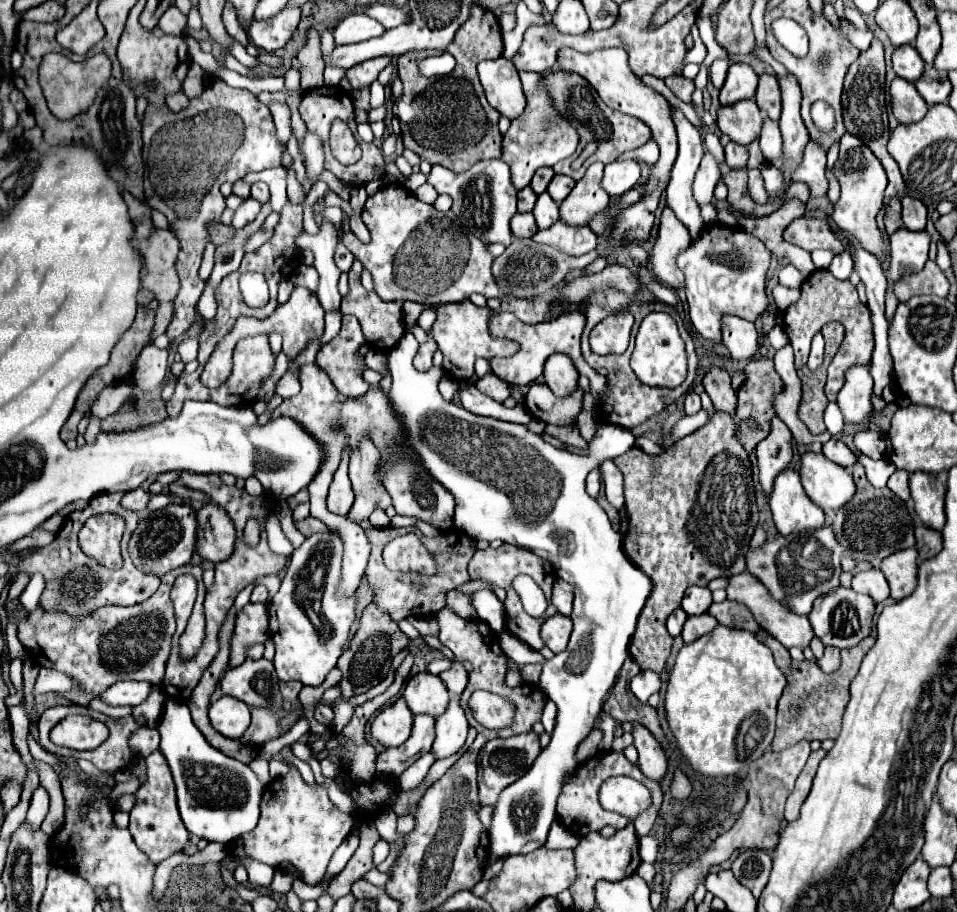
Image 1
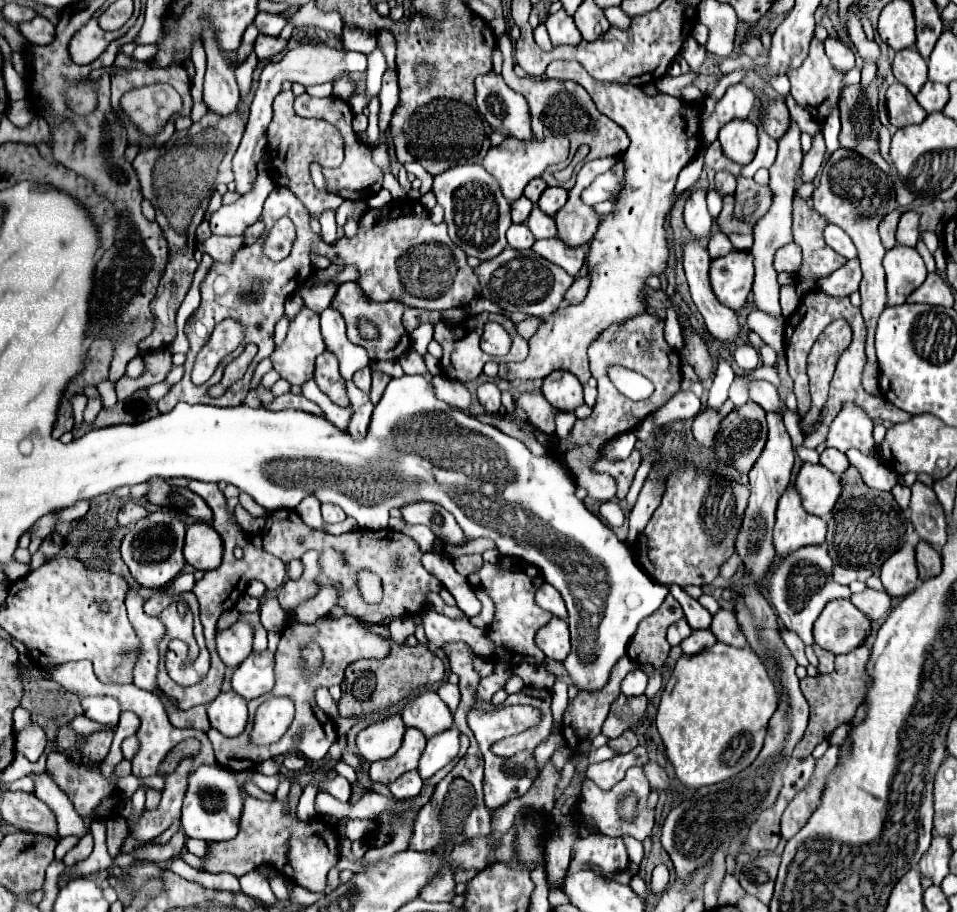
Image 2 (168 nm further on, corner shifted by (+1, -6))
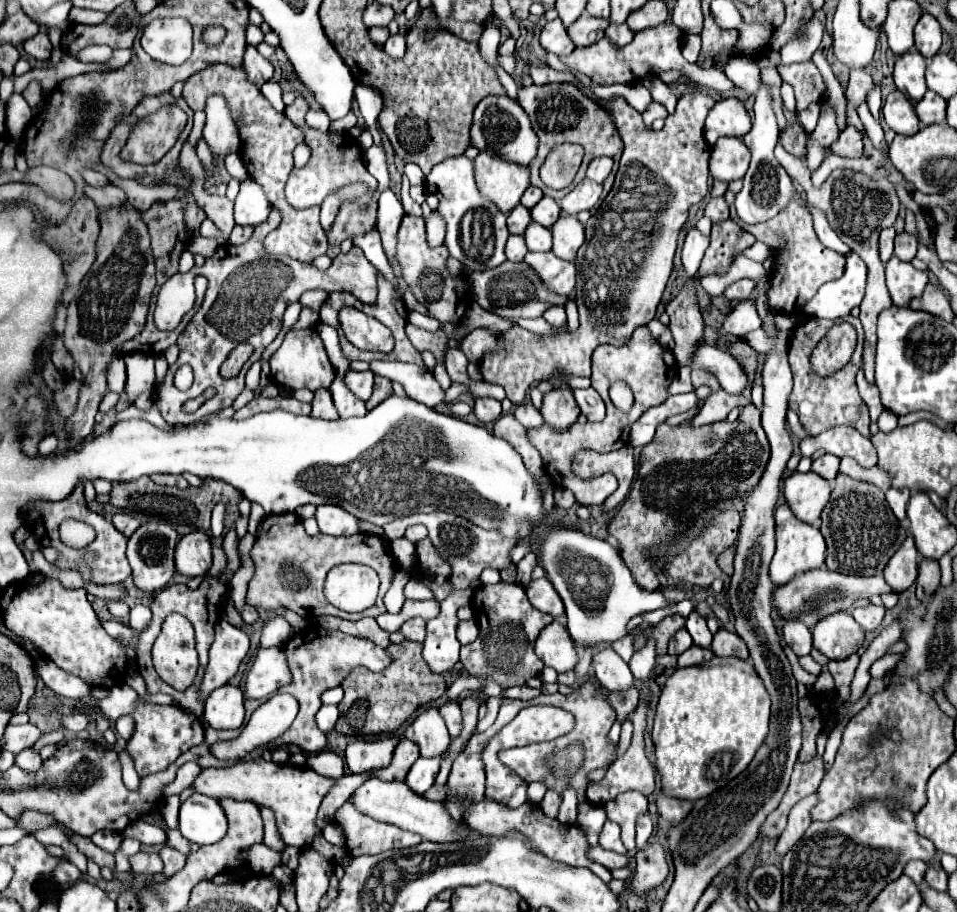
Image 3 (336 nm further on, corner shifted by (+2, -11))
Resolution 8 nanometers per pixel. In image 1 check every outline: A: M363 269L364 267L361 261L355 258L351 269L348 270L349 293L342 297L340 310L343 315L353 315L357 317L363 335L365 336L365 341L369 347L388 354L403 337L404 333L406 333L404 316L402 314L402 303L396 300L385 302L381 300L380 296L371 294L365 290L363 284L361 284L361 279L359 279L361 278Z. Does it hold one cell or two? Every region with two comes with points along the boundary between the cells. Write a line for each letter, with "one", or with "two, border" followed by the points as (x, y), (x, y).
A: one

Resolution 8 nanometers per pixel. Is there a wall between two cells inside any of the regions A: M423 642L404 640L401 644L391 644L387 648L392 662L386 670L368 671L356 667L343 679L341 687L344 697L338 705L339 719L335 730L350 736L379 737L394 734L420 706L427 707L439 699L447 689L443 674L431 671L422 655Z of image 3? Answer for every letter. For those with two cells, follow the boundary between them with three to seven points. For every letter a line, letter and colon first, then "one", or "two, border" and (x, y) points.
A: one

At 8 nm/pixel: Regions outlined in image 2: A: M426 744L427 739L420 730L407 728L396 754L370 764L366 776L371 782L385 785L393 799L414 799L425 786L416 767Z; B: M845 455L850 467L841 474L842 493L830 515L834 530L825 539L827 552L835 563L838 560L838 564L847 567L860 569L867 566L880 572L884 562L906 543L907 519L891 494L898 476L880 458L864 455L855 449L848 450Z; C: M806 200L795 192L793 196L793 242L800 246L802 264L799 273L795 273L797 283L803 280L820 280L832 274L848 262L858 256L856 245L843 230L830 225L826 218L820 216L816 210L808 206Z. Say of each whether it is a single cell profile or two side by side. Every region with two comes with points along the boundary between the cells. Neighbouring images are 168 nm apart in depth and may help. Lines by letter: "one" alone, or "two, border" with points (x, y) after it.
A: two, border (415, 770), (405, 771), (384, 784)
B: two, border (850, 465), (857, 470), (861, 479), (870, 487), (890, 491)
C: two, border (828, 223), (823, 228), (823, 240), (847, 259)

